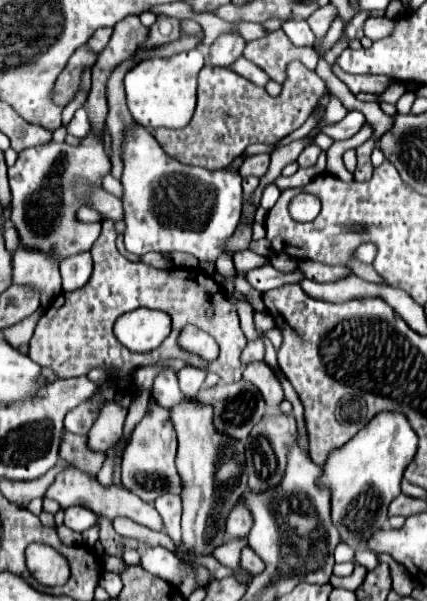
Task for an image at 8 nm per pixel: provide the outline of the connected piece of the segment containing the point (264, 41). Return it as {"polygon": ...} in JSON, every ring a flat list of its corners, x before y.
{"polygon":[[283,30,271,32,259,40,247,42,243,56,251,60,255,66,265,70,271,80,283,84,287,76,287,66,293,60,299,60,305,68,315,70,319,56,311,46,293,46]]}

